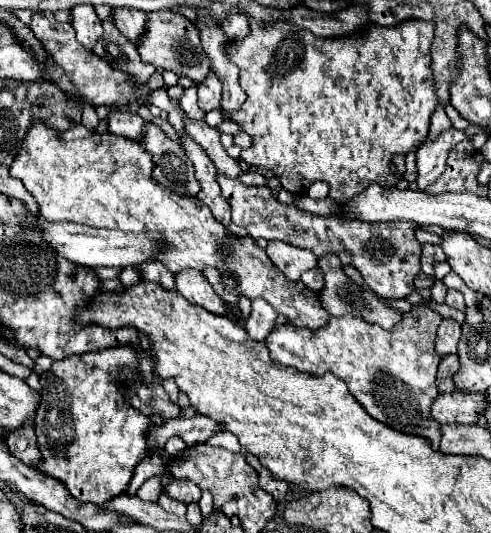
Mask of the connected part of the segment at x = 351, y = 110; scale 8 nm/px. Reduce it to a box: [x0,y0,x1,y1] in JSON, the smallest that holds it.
[222,20,470,202]

